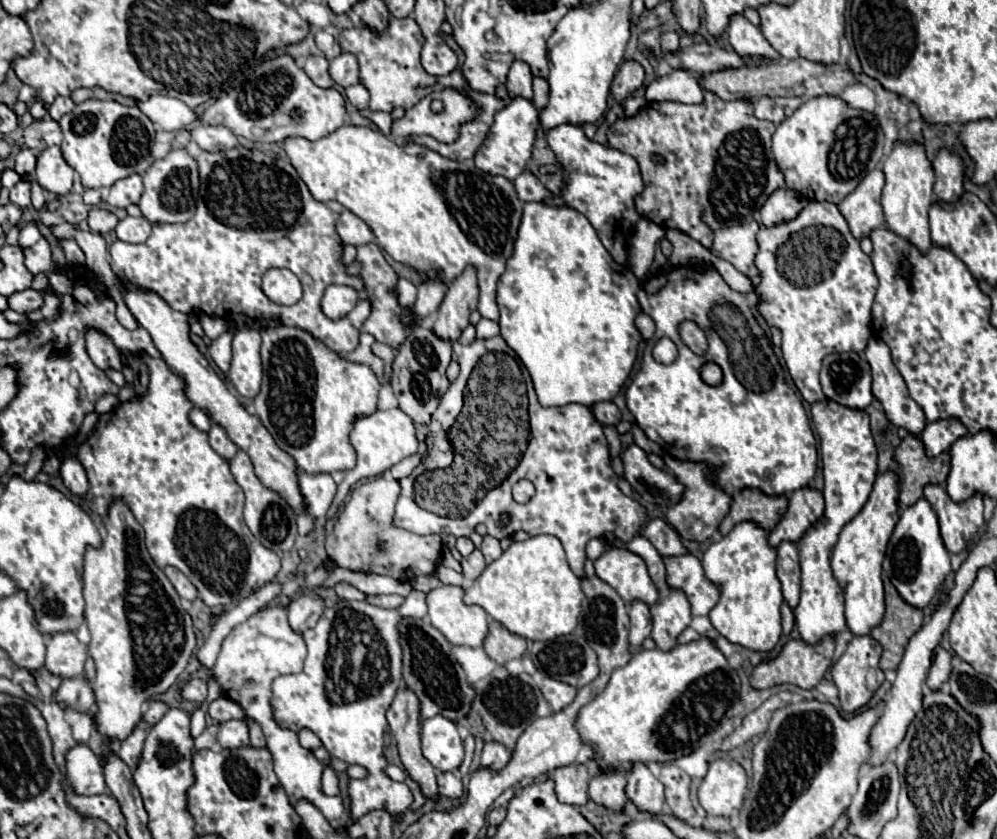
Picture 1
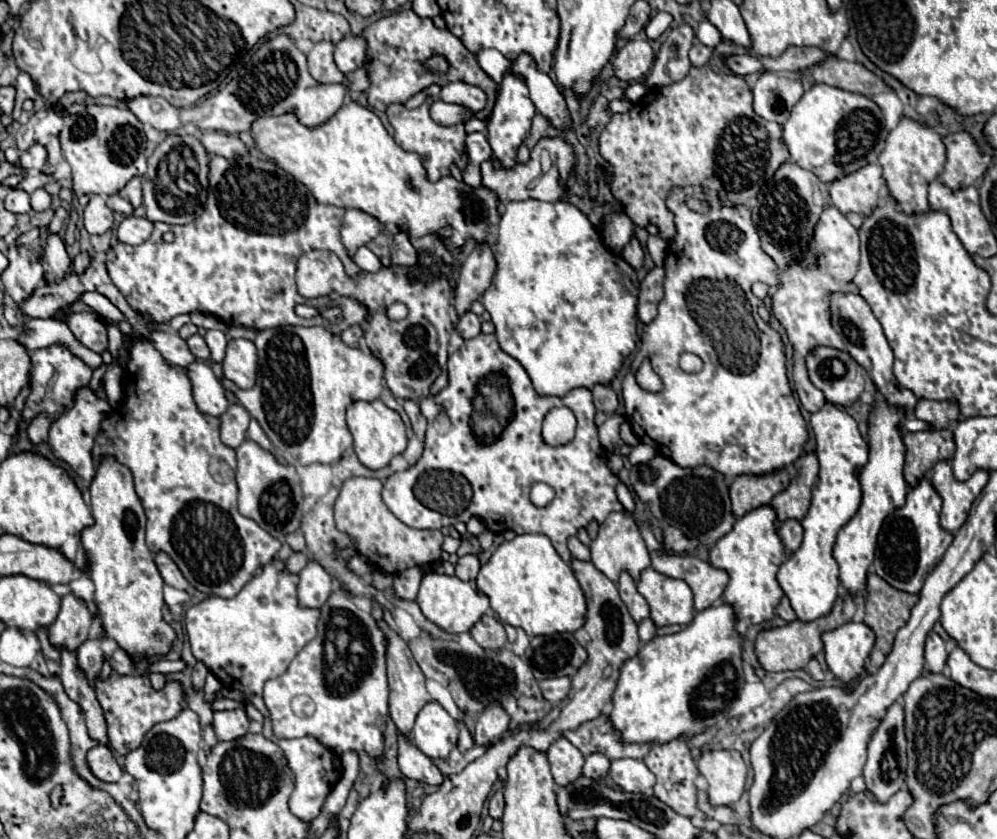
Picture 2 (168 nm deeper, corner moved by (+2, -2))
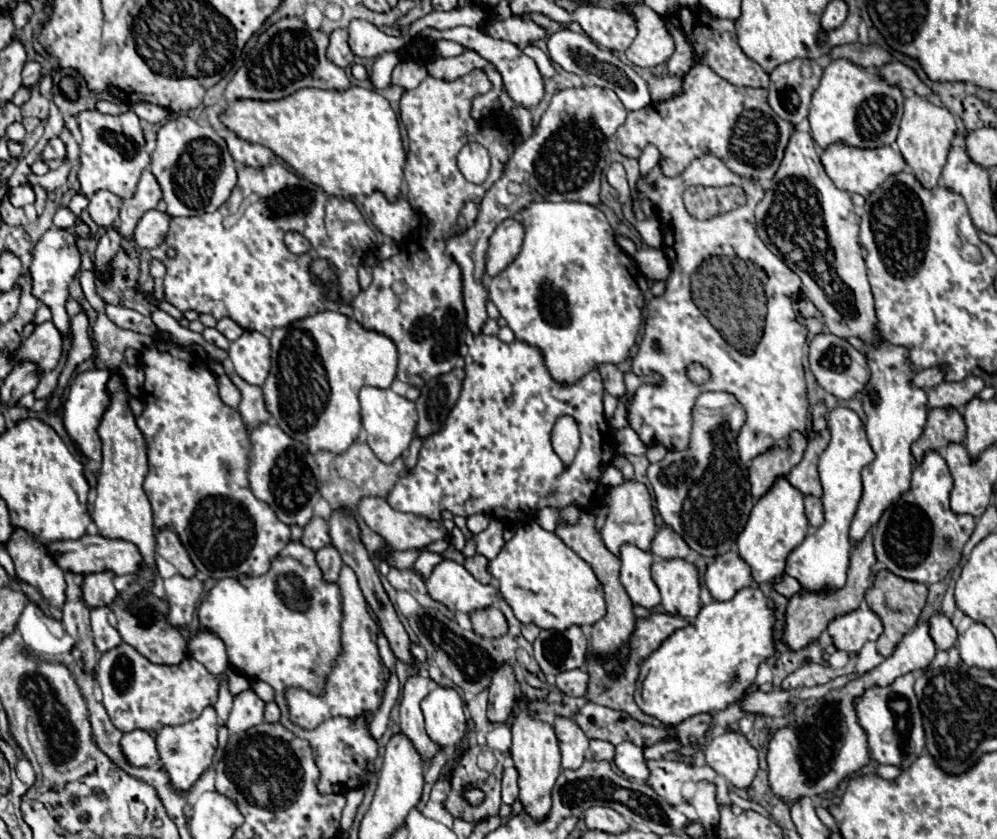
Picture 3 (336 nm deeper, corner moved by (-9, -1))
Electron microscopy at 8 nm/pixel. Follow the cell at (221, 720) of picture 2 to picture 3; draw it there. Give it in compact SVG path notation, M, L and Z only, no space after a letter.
M249 688L233 696L233 710L225 726L233 734L245 732L263 722L263 710L265 710L265 702L253 692L253 688Z

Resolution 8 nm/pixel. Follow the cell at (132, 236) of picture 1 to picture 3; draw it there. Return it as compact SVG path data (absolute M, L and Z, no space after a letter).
M149 210L137 224L135 230L135 242L139 248L155 248L159 244L163 244L167 230L169 230L169 220L171 216L167 216L165 212L157 212L157 210Z

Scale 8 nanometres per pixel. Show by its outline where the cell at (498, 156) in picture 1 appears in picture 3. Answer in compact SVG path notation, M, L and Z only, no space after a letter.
M457 26L457 28L451 28L451 30L445 30L445 32L439 32L439 30L433 30L433 28L425 28L417 34L419 40L429 40L429 42L437 42L437 40L453 40L453 42L459 42L461 46L469 48L469 50L475 50L479 56L483 56L485 60L489 60L501 74L503 78L503 86L507 88L509 96L513 98L515 104L521 104L525 108L531 108L535 104L539 104L539 100L543 98L543 76L535 64L535 60L531 60L529 56L523 54L521 48L517 48L515 44L507 42L507 40L497 40L497 38L491 38L489 34L483 34L479 30L473 30L473 28L467 28L467 26Z

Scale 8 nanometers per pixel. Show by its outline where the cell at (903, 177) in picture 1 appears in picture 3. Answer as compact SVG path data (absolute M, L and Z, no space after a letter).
M917 94L905 100L905 114L903 114L899 136L897 136L897 146L903 158L907 160L907 166L925 188L937 186L937 180L945 166L945 158L947 158L947 152L951 150L951 142L955 134L957 134L955 116L945 106L935 106Z

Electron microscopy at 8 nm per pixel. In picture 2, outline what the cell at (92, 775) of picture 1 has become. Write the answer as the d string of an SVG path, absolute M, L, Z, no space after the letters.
M104 745L90 749L86 761L88 761L88 767L94 773L94 777L98 777L100 781L106 781L106 783L116 783L124 773L116 763L114 753Z

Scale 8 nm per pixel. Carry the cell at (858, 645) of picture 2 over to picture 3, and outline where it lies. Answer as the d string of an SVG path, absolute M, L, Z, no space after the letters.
M861 604L857 610L831 620L827 630L835 648L845 650L847 654L857 654L867 640L877 640L881 636L883 624L867 604Z

